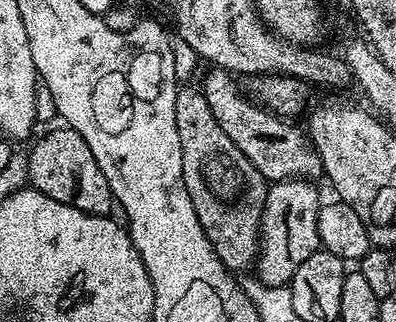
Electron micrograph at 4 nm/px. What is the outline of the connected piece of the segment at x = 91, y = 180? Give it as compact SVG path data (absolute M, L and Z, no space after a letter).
M61 128L44 134L28 149L26 175L29 184L44 195L56 199L56 203L71 205L97 217L107 216L111 212L110 208L115 208L116 202L108 187L108 179L104 179L104 171L100 171L100 163L96 163L96 155L92 155L92 147L84 143L75 129Z

